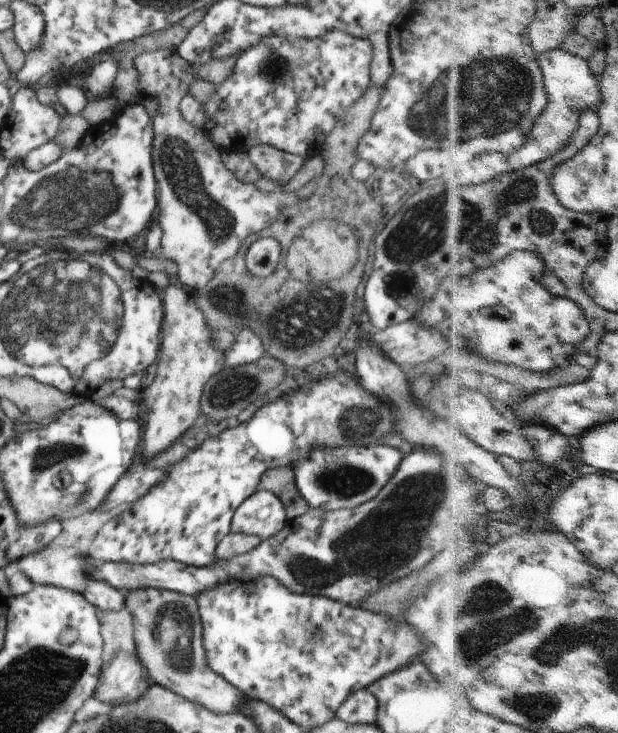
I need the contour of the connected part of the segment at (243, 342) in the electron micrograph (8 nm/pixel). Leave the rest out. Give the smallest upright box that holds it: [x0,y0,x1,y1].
[223,328,265,370]

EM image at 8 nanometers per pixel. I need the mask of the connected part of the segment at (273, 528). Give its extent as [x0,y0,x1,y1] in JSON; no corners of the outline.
[231,489,287,541]

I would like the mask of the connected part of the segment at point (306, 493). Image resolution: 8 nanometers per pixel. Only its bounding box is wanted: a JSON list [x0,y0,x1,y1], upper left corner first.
[291,444,405,511]

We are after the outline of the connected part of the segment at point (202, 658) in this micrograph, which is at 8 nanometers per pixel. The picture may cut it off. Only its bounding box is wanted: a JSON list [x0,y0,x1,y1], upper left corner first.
[125,587,248,714]

